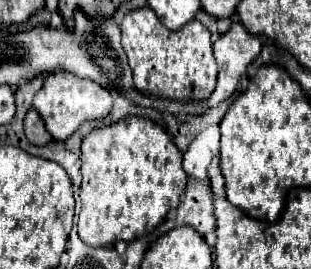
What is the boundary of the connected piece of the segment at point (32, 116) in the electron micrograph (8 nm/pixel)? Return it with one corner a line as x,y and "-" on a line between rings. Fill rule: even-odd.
30,110
26,114
24,132
26,132
26,138
36,146
46,146
52,140
52,136
48,134
48,130
46,130
46,126
44,126
44,122
36,110

